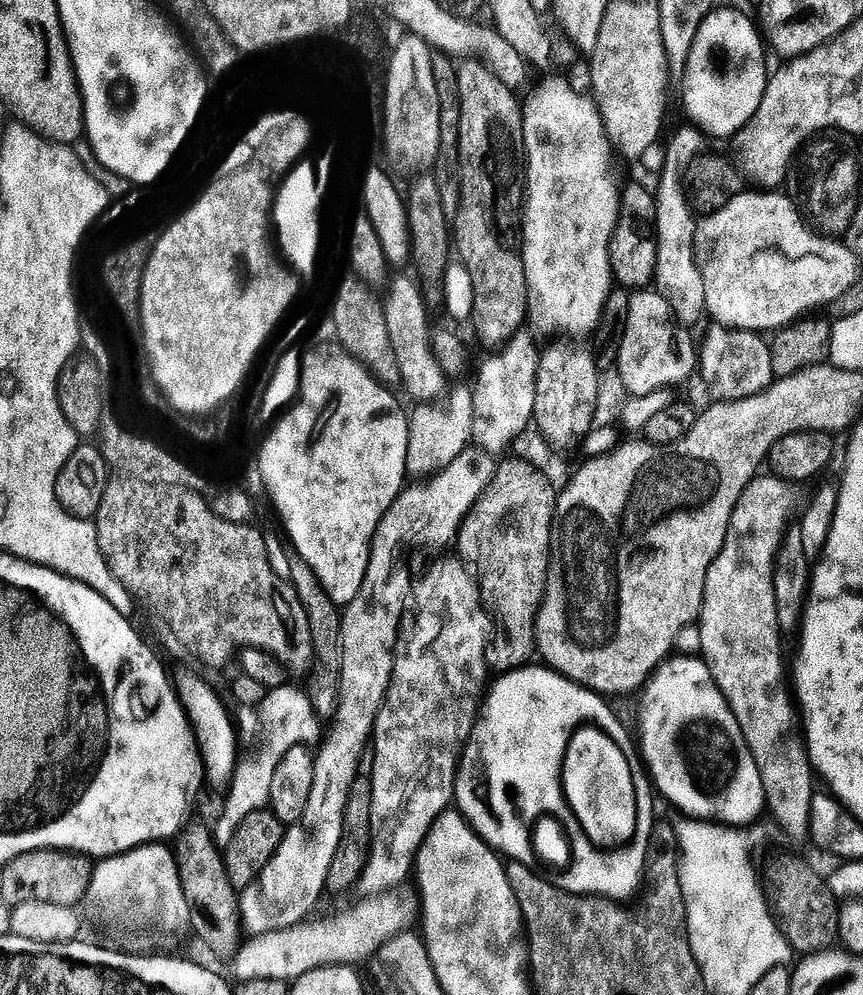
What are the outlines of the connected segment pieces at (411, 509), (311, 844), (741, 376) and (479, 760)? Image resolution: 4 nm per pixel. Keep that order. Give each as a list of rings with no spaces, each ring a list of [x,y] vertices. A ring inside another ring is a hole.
[[[470,446],[452,464],[428,481],[417,483],[420,485],[414,487],[411,485],[401,492],[399,498],[383,516],[372,540],[370,562],[359,594],[360,602],[364,602],[372,594],[372,590],[384,582],[388,574],[388,562],[408,541],[410,526],[416,526],[416,530],[426,524],[457,524],[459,528],[461,527],[464,519],[495,481],[498,474],[498,462],[496,466],[495,460],[496,458],[484,448]]]
[[[350,734],[340,740],[338,750],[317,749],[314,756],[314,784],[300,826],[289,827],[275,856],[269,860],[258,879],[260,898],[258,904],[243,905],[240,918],[245,931],[260,935],[285,930],[305,921],[312,909],[325,895],[328,872],[339,850],[347,802],[351,788],[359,777],[360,760],[371,735]]]
[[[712,326],[698,352],[698,368],[712,383],[721,401],[741,400],[757,396],[774,382],[772,345],[759,332],[747,332],[731,326]]]
[[[532,666],[508,670],[496,685],[493,683],[487,689],[476,728],[460,757],[454,800],[473,830],[497,853],[530,866],[530,870],[551,880],[563,892],[572,888],[600,888],[601,897],[608,884],[604,884],[604,864],[600,862],[610,857],[610,849],[600,848],[588,832],[590,826],[582,818],[574,824],[564,808],[560,800],[560,764],[565,754],[573,751],[570,740],[574,740],[578,730],[586,726],[609,726],[616,716],[608,705],[611,703],[600,693],[575,684],[547,666],[528,667]]]

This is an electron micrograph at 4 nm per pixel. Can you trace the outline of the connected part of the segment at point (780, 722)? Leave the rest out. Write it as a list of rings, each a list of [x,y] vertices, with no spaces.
[[[775,474],[757,475],[756,479],[751,480],[746,486],[746,490],[742,494],[742,498],[738,498],[738,506],[734,510],[734,514],[730,518],[730,530],[726,534],[726,542],[722,546],[722,550],[718,554],[718,558],[712,563],[711,570],[708,572],[706,580],[706,590],[704,591],[704,609],[700,613],[698,629],[700,628],[700,648],[703,660],[708,664],[709,670],[712,671],[713,678],[716,679],[720,692],[726,698],[726,702],[732,708],[734,718],[738,718],[738,726],[742,730],[742,734],[746,738],[746,742],[750,746],[750,750],[754,754],[754,758],[758,762],[758,770],[762,774],[762,782],[764,783],[764,799],[766,808],[769,813],[776,815],[776,820],[793,836],[796,840],[807,841],[809,839],[809,828],[811,826],[811,804],[814,795],[812,788],[812,776],[814,780],[814,769],[812,767],[812,759],[808,756],[805,737],[802,735],[801,725],[798,723],[798,708],[794,703],[793,693],[790,691],[790,684],[784,681],[784,648],[780,645],[782,633],[778,624],[778,609],[775,605],[774,576],[776,556],[779,554],[780,544],[784,540],[785,532],[790,526],[788,515],[792,512],[792,492],[787,483],[781,480]]]

